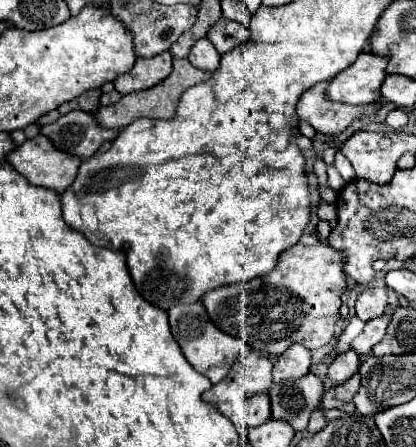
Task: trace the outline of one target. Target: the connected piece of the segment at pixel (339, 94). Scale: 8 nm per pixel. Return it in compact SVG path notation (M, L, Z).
M361 52L357 60L341 70L327 88L331 100L341 100L343 104L369 104L379 100L379 88L385 80L385 66L389 58L377 54Z

